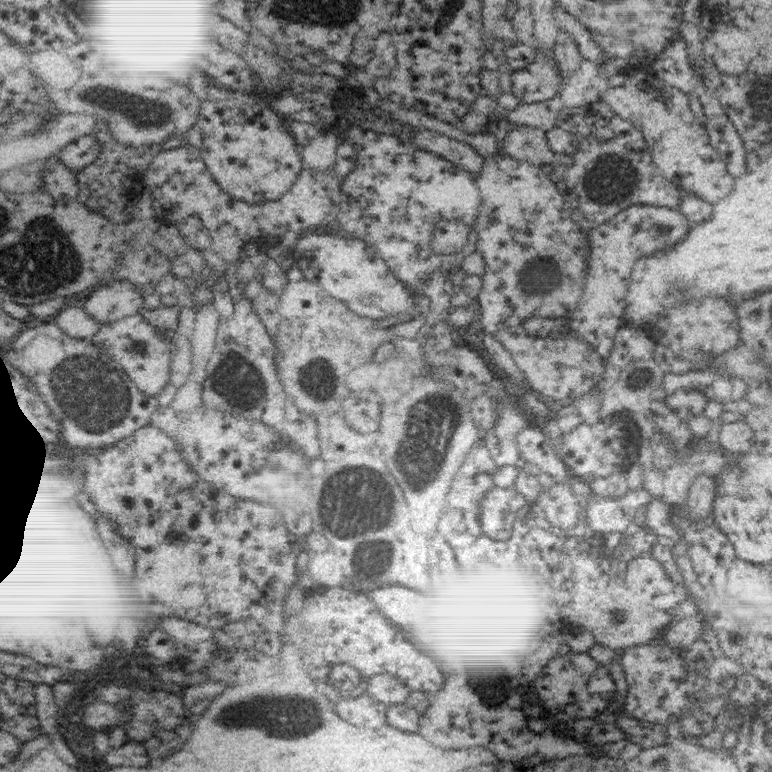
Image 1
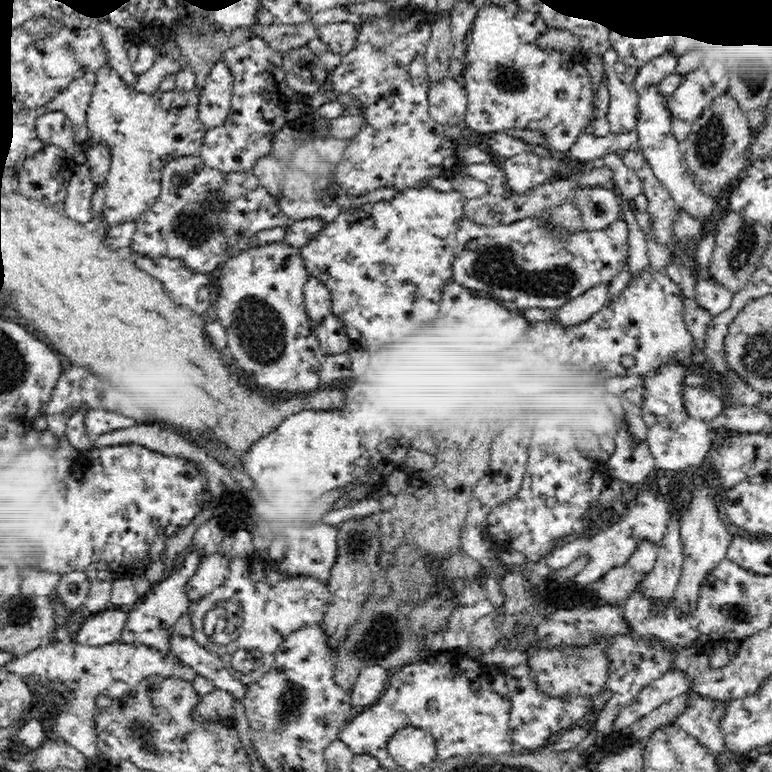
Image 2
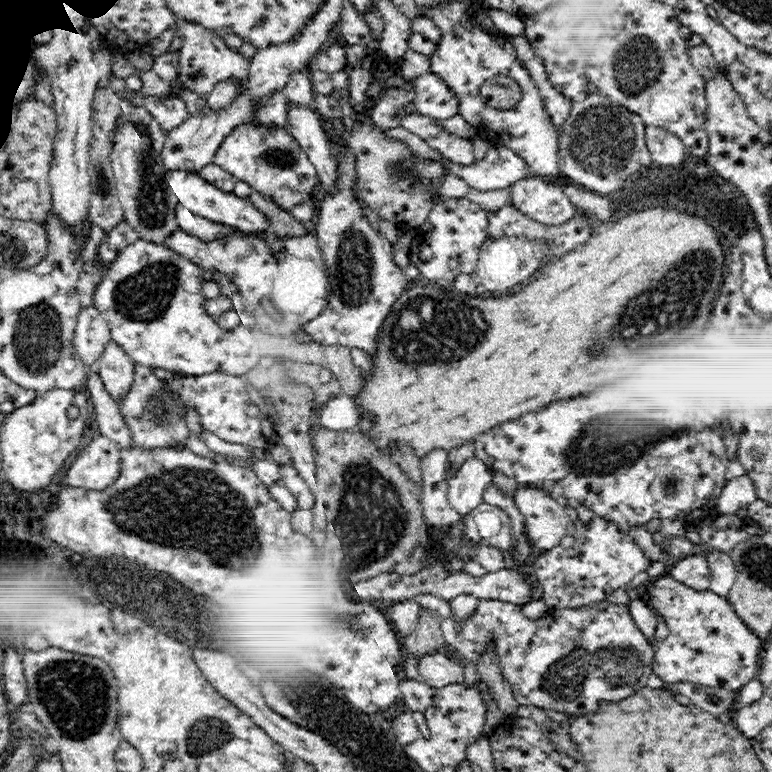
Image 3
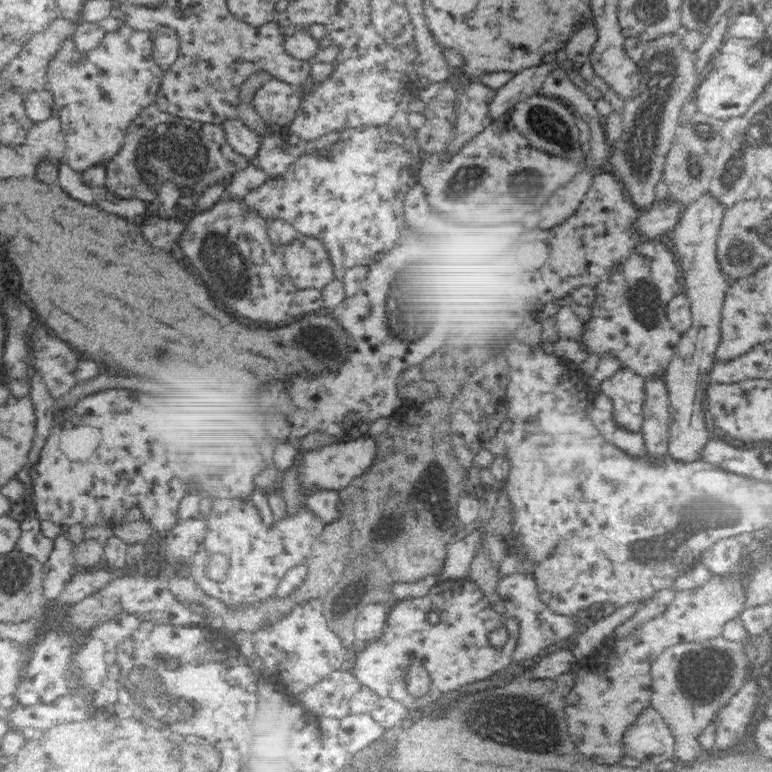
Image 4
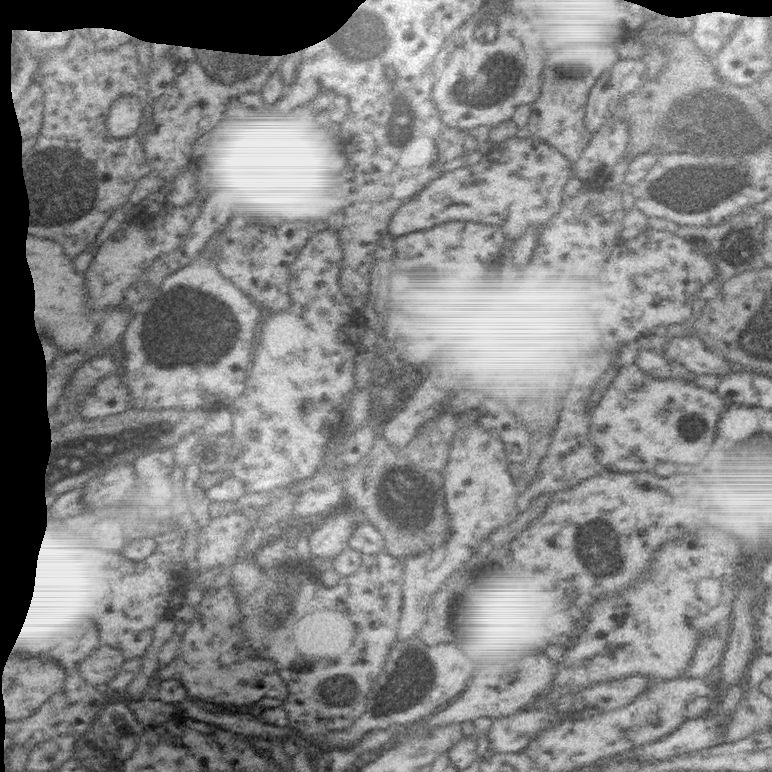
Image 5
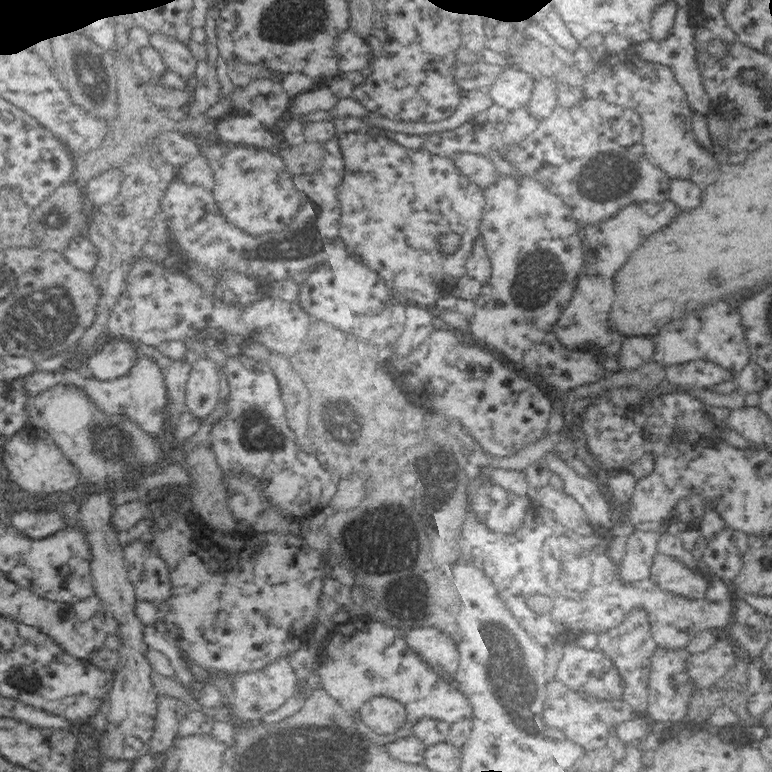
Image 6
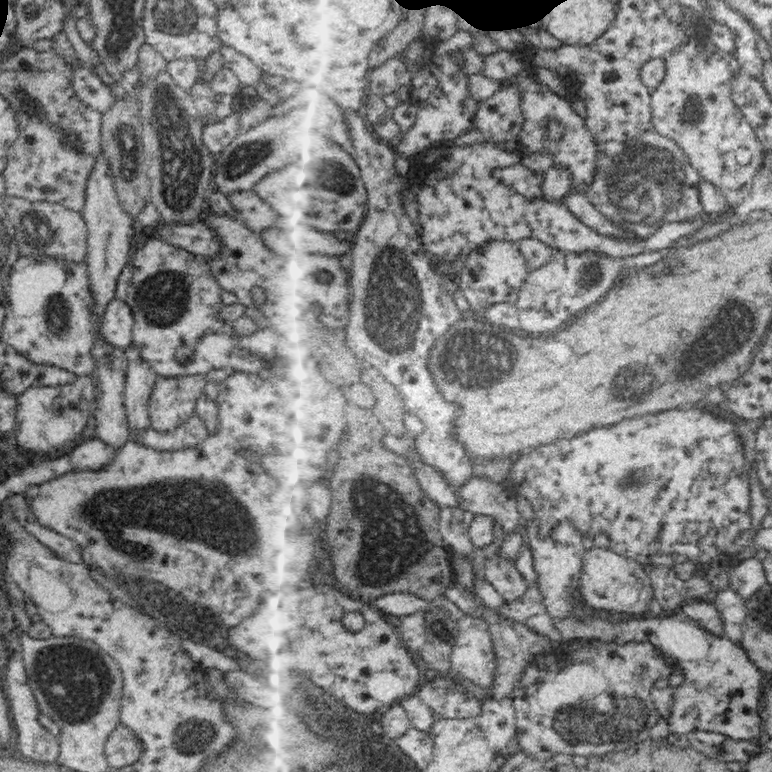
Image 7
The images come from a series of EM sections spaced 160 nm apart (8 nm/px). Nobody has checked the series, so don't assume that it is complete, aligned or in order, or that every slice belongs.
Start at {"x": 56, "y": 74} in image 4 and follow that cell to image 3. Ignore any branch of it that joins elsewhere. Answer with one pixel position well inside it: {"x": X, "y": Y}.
{"x": 642, "y": 62}

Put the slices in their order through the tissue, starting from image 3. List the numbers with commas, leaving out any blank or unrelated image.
3, 7, 4, 2, 6, 1, 5

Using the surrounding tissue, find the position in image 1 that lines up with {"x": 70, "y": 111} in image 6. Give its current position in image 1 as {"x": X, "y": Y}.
{"x": 70, "y": 57}

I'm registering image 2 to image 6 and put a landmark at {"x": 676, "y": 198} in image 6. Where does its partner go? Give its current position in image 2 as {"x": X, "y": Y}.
{"x": 122, "y": 250}

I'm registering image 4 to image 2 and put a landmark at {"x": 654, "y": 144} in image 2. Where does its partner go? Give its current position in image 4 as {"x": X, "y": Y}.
{"x": 611, "y": 57}

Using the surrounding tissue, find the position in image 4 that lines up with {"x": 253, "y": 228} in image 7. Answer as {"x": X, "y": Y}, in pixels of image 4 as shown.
{"x": 556, "y": 213}

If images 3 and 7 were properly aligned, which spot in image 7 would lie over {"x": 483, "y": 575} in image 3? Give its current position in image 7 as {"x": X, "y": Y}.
{"x": 501, "y": 606}

